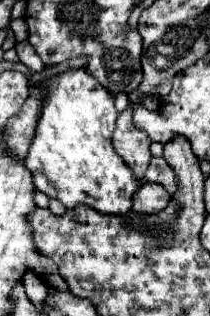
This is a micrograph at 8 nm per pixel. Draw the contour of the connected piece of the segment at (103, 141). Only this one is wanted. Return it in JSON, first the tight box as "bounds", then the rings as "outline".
{"bounds":[26,68,140,214],"outline":[[[84,68],[46,78],[42,86],[44,106],[38,120],[38,136],[34,136],[26,158],[36,188],[48,198],[60,200],[66,208],[84,204],[100,214],[126,214],[132,208],[140,180],[112,148],[112,132],[118,118],[114,96]]]}

